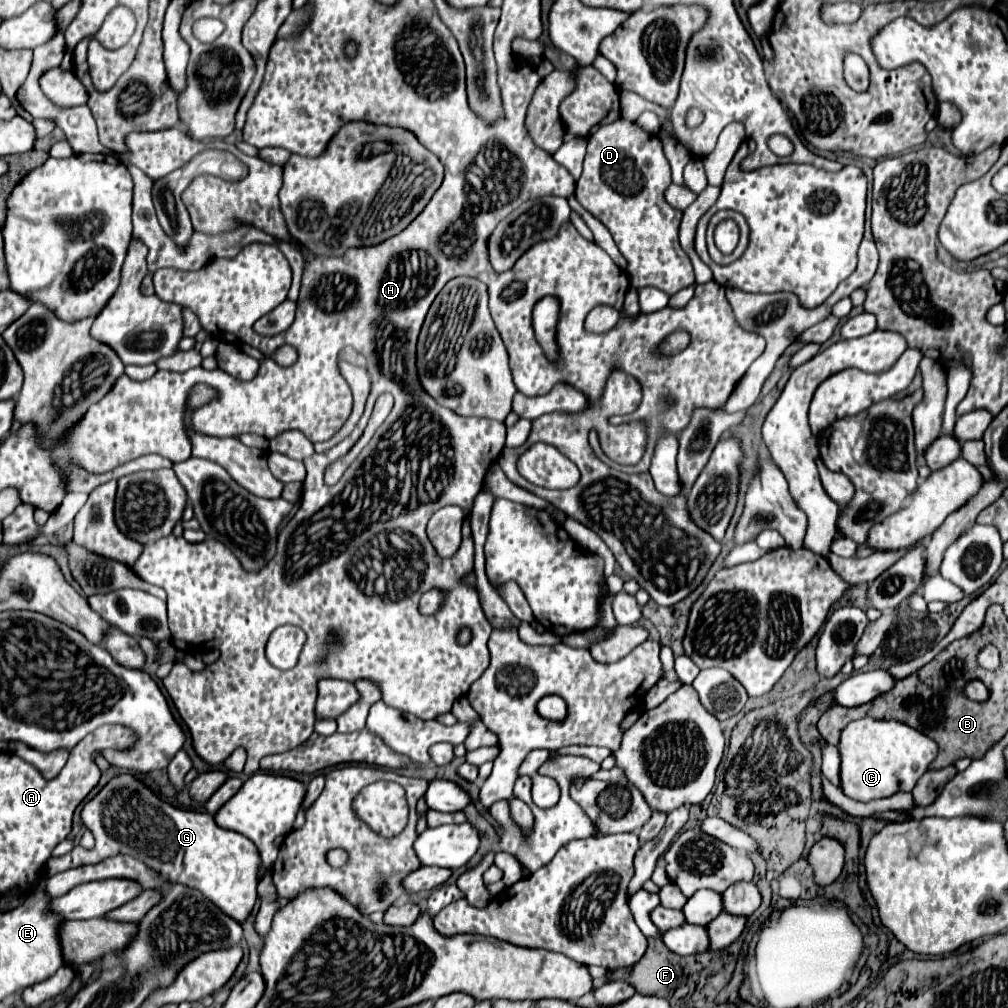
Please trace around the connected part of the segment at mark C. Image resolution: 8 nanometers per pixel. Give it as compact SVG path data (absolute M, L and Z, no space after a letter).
M861 718L843 728L839 754L839 778L843 794L859 802L869 802L875 798L893 796L899 790L911 792L915 782L925 774L927 766L935 760L937 744L903 722Z

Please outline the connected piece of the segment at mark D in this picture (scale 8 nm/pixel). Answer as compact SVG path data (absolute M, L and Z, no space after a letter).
M619 118L611 124L601 126L589 138L583 174L577 180L575 198L589 214L601 220L605 228L611 232L619 252L627 260L627 276L631 286L635 288L655 286L659 290L665 290L667 294L677 294L681 288L695 284L695 274L689 256L683 252L679 244L679 224L683 212L665 202L665 190L669 184L671 184L671 166L663 154L663 146L657 140L657 136L645 132L635 122Z

